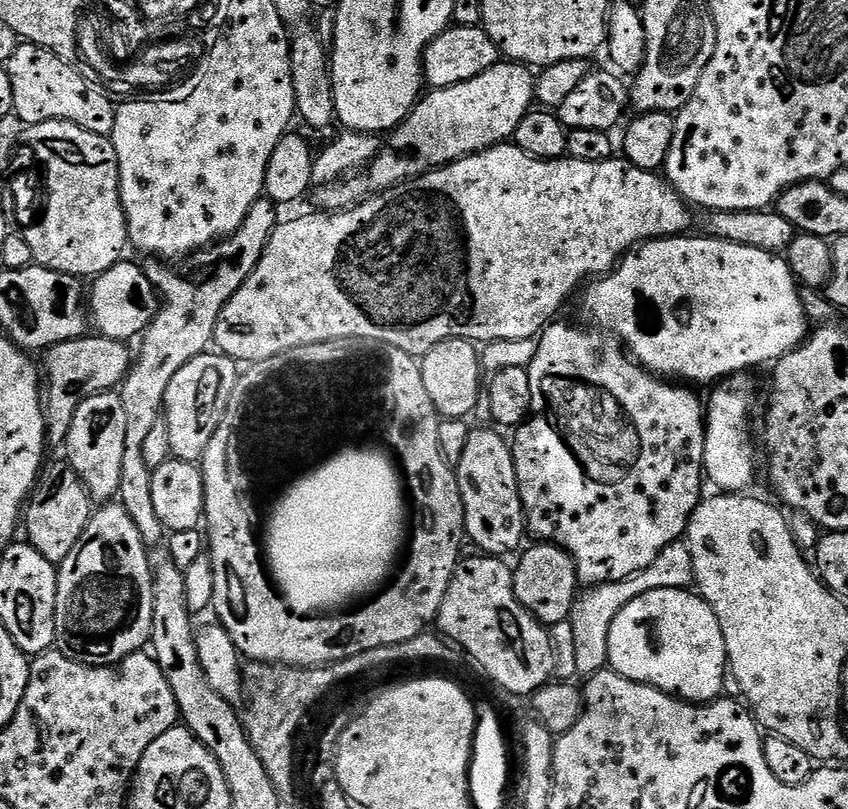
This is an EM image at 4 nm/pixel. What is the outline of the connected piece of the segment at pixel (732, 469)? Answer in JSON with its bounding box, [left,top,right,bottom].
[704,375,756,494]

